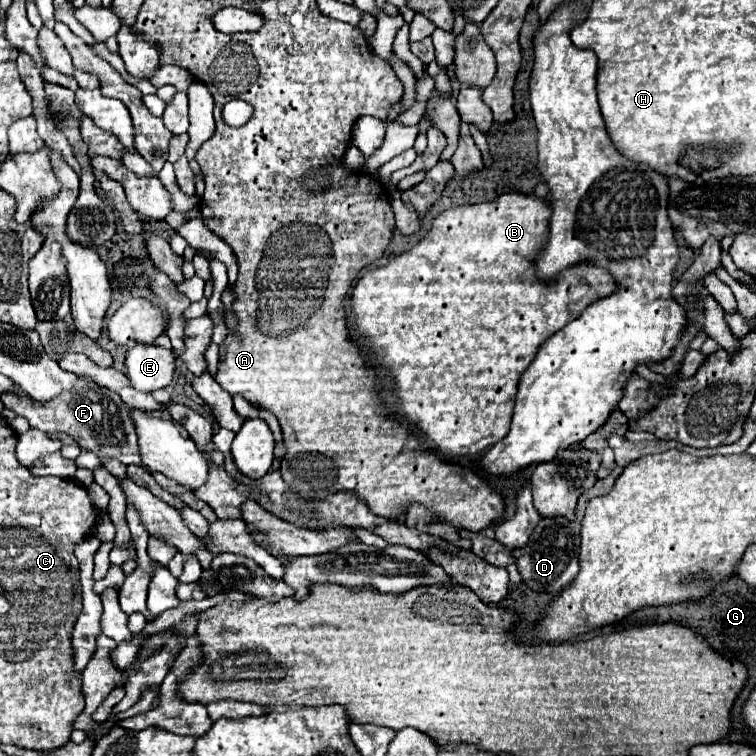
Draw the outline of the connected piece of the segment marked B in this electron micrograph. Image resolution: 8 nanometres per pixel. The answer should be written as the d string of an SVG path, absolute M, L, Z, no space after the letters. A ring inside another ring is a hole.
M517 192L503 194L503 196L499 196L491 202L483 202L483 204L463 204L463 206L449 208L441 216L435 218L429 234L417 246L413 246L413 250L409 250L401 256L393 256L387 266L373 268L373 270L365 272L353 290L353 306L351 308L353 308L357 330L371 340L373 352L383 360L383 364L393 374L393 378L397 382L397 392L399 392L397 410L401 410L403 420L407 420L415 430L419 430L423 436L433 440L439 446L439 454L443 454L447 458L473 456L481 450L491 448L491 444L497 444L499 440L503 440L503 436L507 436L507 428L511 424L519 376L525 372L525 368L529 368L539 346L547 338L551 338L557 330L561 330L565 324L575 320L575 316L579 316L589 304L593 304L599 298L607 298L607 296L611 296L611 292L617 290L615 278L601 266L595 266L593 262L575 264L573 268L559 272L559 276L555 276L555 280L539 280L537 278L535 258L539 256L539 252L543 250L543 246L549 240L549 220L551 220L551 206L547 204L547 200L541 200L533 194L529 196L529 194L517 194Z

